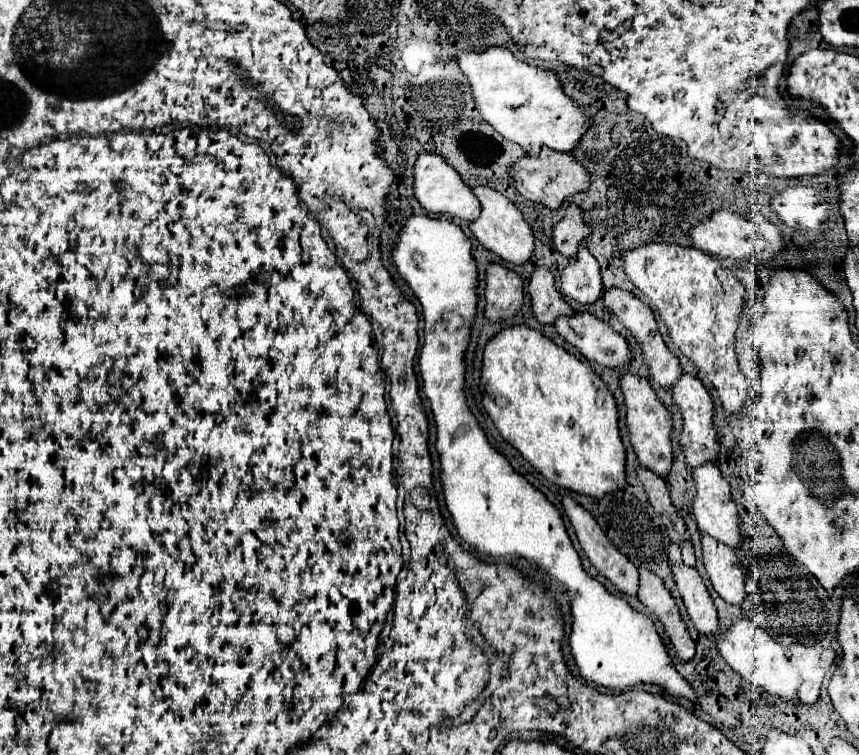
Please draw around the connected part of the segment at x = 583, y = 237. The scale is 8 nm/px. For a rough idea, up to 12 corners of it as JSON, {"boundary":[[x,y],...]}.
{"boundary":[[570,205],[554,225],[554,247],[574,259],[590,237],[582,209]]}

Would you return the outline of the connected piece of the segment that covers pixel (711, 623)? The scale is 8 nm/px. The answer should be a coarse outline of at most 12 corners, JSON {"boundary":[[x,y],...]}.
{"boundary":[[670,545],[670,567],[694,627],[718,631],[714,601],[698,571]]}

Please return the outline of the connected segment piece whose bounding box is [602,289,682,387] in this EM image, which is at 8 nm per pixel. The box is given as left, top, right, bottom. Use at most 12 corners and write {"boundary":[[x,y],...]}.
{"boundary":[[622,289],[604,293],[606,307],[642,345],[654,383],[682,377],[652,309]]}

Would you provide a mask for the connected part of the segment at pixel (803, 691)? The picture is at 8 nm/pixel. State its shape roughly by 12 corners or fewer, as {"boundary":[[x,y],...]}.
{"boundary":[[820,645],[790,647],[798,667],[800,701],[812,705],[820,697],[824,675],[836,651]]}

